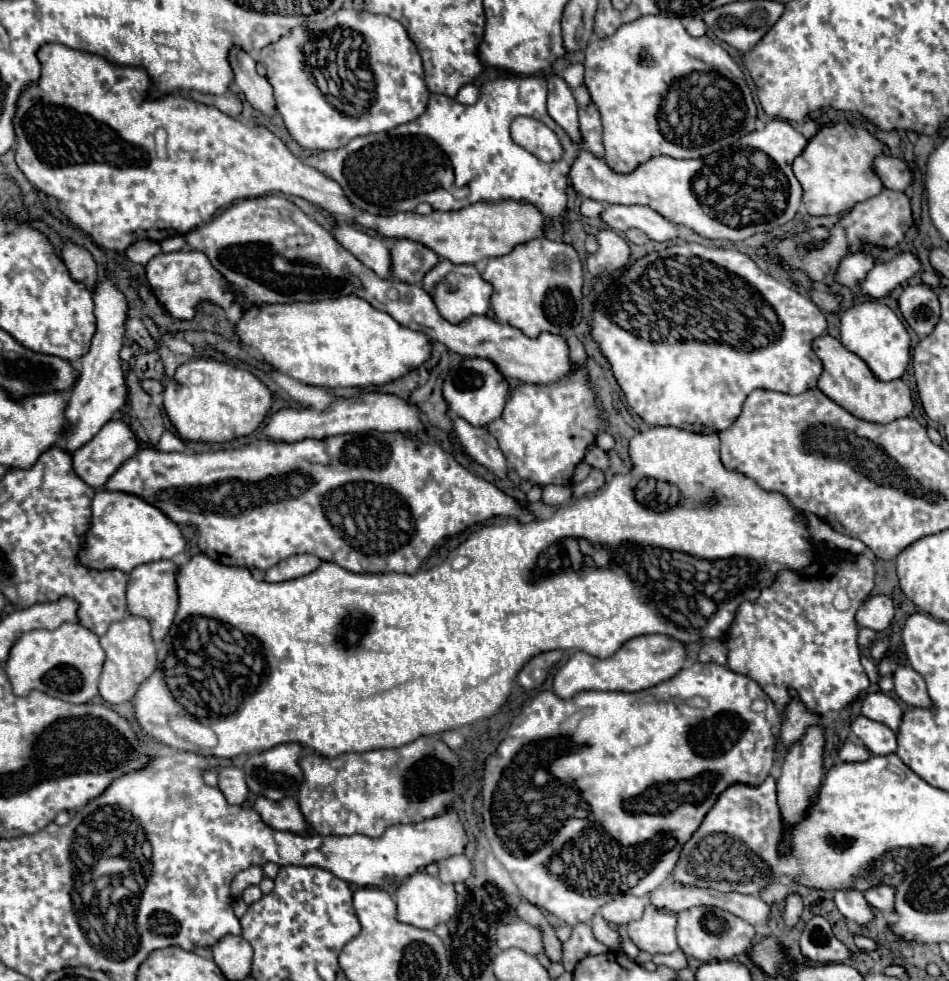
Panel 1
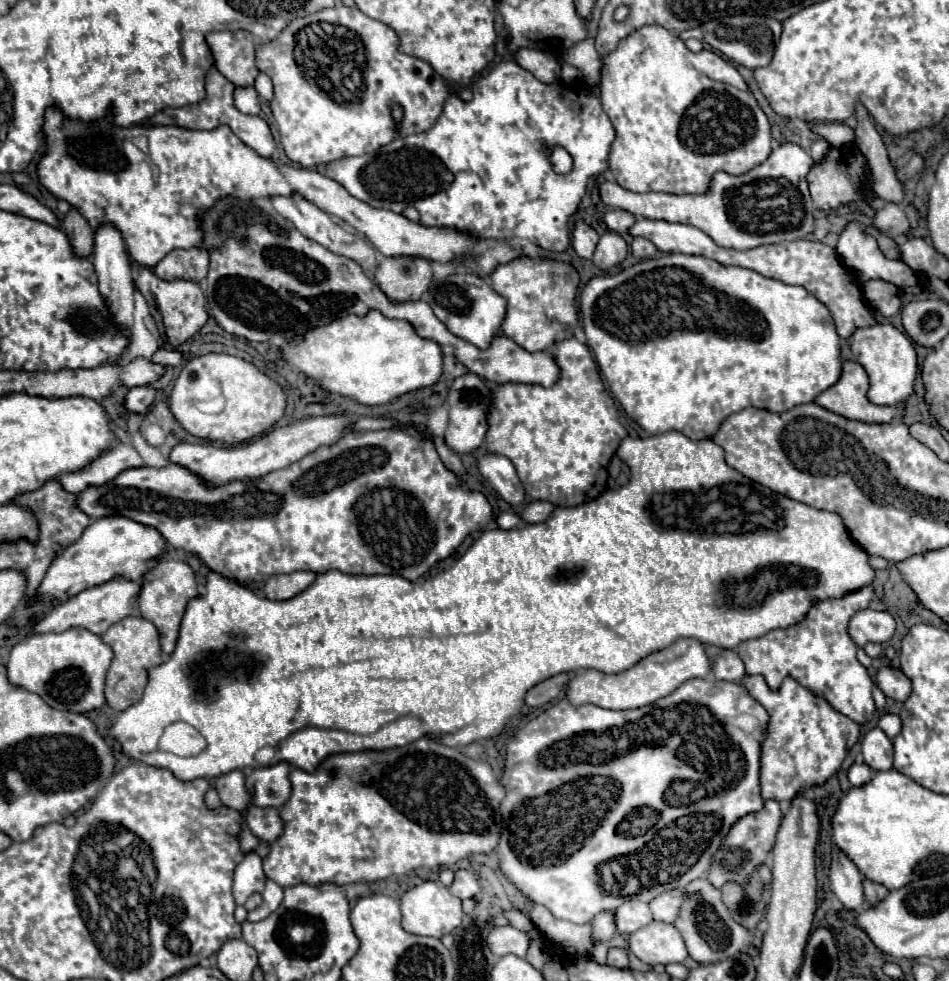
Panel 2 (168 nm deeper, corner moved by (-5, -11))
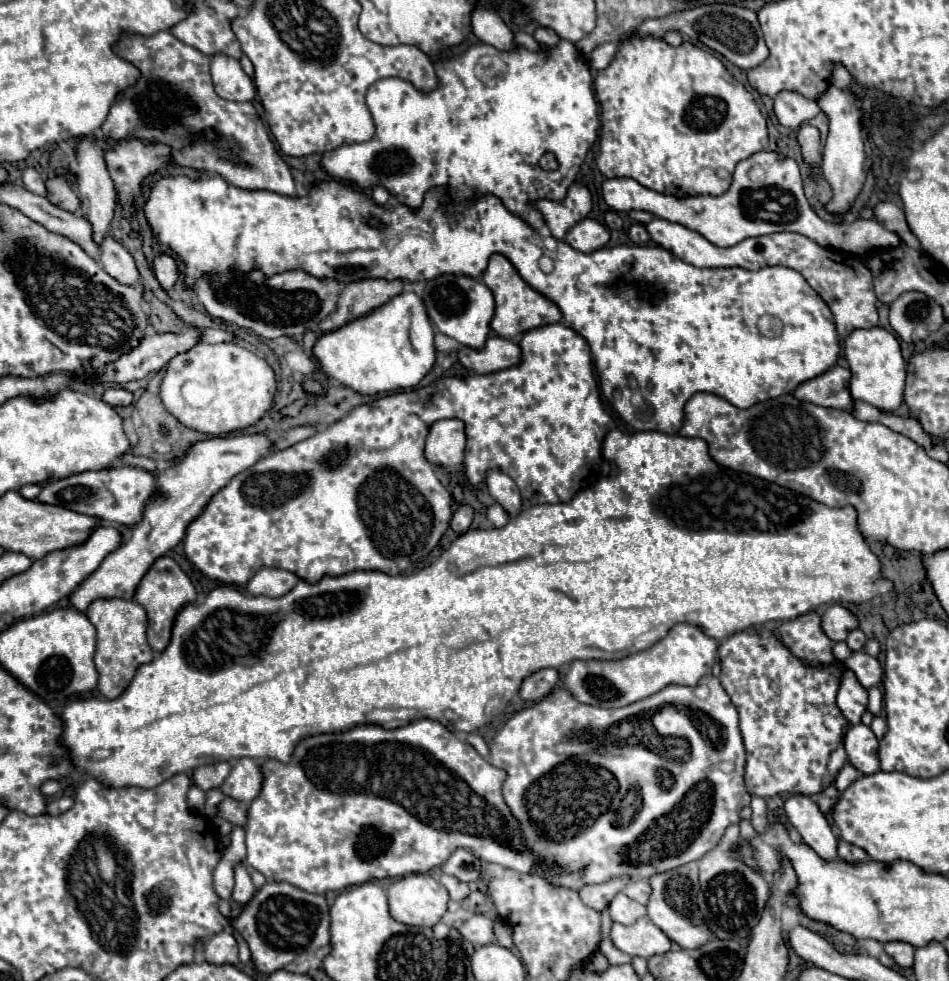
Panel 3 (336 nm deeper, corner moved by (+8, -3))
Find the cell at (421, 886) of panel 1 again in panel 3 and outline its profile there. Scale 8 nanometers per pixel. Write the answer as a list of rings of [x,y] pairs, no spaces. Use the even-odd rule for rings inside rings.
[[[408,874],[388,888],[388,906],[394,920],[432,928],[446,914],[448,892],[432,874]]]

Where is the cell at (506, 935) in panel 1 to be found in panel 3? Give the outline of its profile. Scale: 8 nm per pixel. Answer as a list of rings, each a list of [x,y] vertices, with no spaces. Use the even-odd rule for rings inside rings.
[[[476,914],[472,918],[468,918],[458,932],[462,934],[464,940],[472,942],[474,946],[484,946],[484,944],[492,944],[494,938],[494,920],[484,916],[484,914]]]

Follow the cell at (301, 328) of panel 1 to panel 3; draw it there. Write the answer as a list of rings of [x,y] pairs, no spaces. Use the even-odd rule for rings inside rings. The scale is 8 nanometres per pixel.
[[[402,292],[372,314],[320,336],[314,354],[330,378],[360,394],[414,388],[434,364],[434,328],[422,298],[414,292]]]

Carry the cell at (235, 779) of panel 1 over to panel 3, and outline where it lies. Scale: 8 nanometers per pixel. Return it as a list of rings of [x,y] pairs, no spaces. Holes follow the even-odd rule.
[[[218,762],[218,764],[206,764],[206,766],[198,766],[194,768],[194,784],[202,790],[210,790],[210,788],[218,788],[226,776],[230,774],[230,764],[228,762]]]

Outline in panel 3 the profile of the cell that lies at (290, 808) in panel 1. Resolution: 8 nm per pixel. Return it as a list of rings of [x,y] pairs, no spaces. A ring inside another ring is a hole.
[[[224,798],[220,804],[218,804],[218,816],[232,822],[234,826],[244,826],[246,824],[246,808],[248,804],[244,802],[238,802],[238,800],[232,800],[232,798]]]

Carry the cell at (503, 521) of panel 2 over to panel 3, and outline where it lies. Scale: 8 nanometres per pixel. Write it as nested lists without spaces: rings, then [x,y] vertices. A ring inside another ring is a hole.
[[[460,506],[452,516],[450,527],[457,534],[466,532],[471,526],[473,515],[474,511],[470,506]]]

